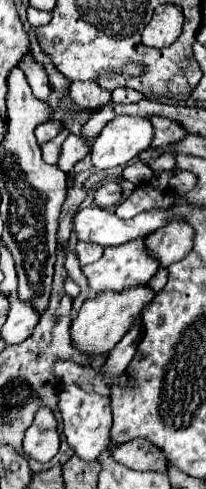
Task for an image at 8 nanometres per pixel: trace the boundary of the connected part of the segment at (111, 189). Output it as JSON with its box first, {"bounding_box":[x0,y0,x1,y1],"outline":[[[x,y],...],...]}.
{"bounding_box":[94,181,122,207],"outline":[[[114,181],[104,183],[102,187],[98,187],[94,191],[94,205],[98,205],[98,207],[116,205],[120,201],[120,195],[122,195],[122,189],[118,183],[114,183]]]}

